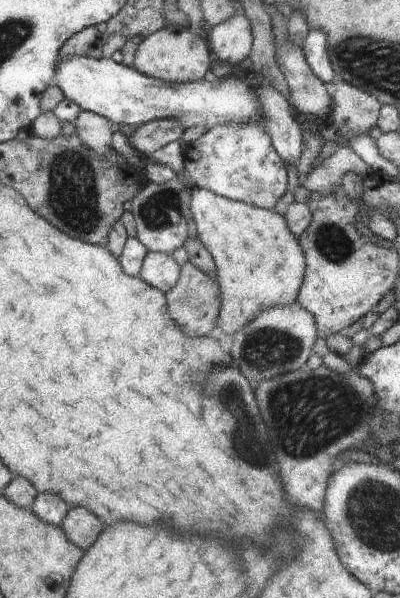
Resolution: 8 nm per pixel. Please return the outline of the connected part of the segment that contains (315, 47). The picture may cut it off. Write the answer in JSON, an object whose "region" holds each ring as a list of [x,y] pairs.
{"region":[[[310,29],[302,48],[313,73],[319,77],[320,81],[330,86],[332,81],[337,79],[337,75],[333,69],[333,63],[329,59],[327,33],[323,29]]]}

